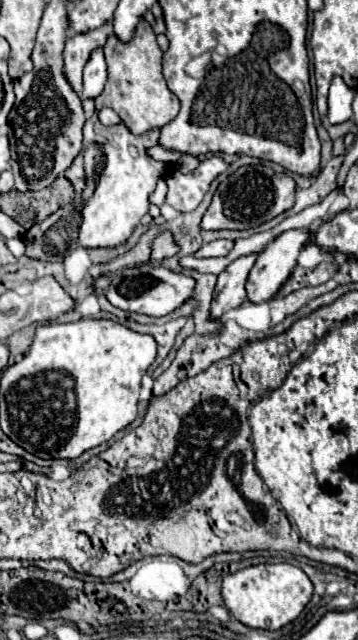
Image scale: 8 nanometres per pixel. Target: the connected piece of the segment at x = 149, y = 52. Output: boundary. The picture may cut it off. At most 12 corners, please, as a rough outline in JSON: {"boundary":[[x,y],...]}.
{"boundary":[[147,20],[103,46],[113,108],[133,134],[161,128],[179,100]]}

